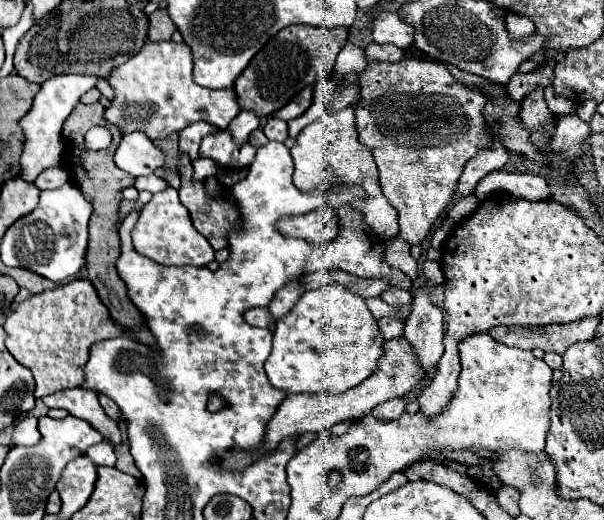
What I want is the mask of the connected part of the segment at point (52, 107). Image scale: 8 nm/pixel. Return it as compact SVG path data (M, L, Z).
M56 75L48 79L48 83L40 85L40 91L36 93L32 101L32 109L24 119L20 119L20 129L24 131L24 151L20 156L21 174L26 182L33 183L48 167L54 167L62 161L64 155L64 139L62 139L62 123L78 103L80 95L84 95L88 89L96 87L96 77L90 75Z

